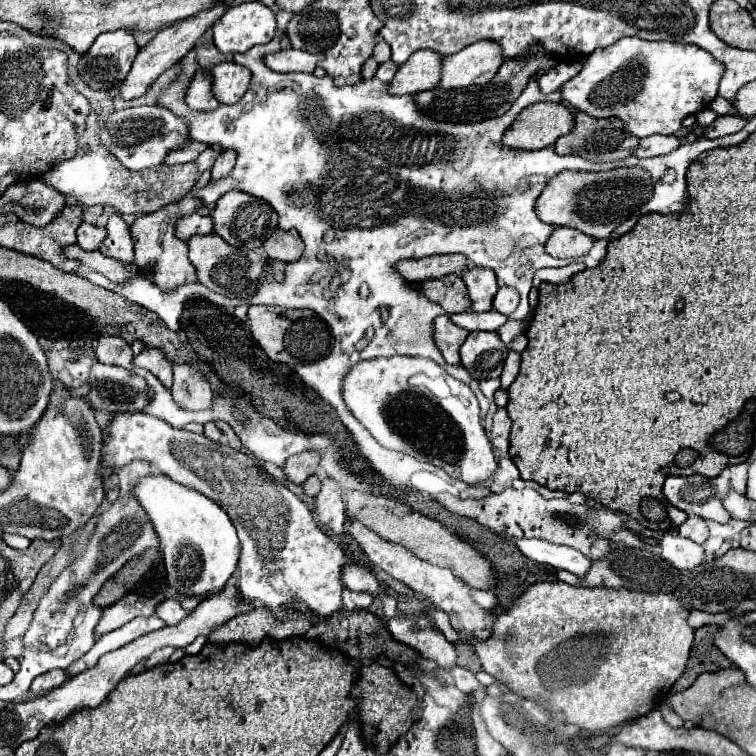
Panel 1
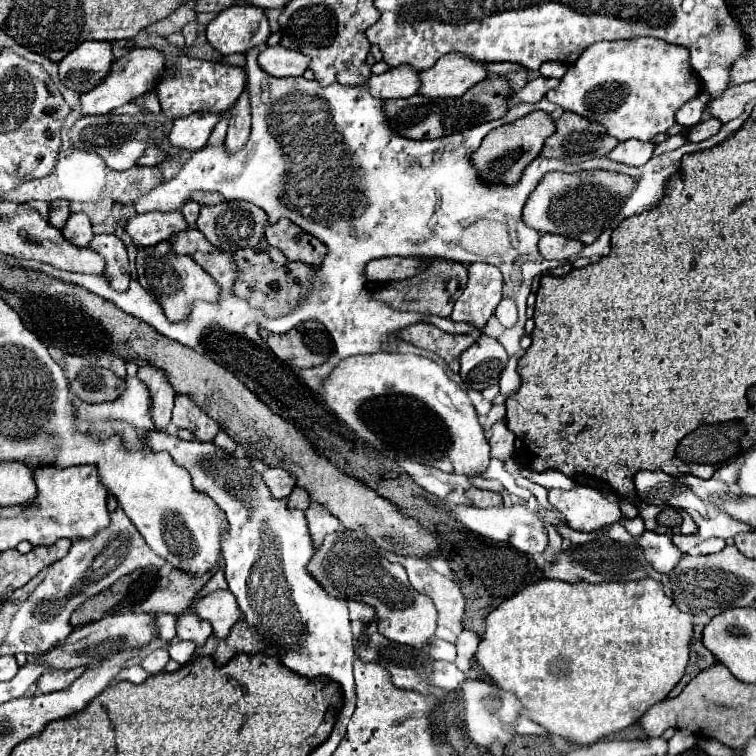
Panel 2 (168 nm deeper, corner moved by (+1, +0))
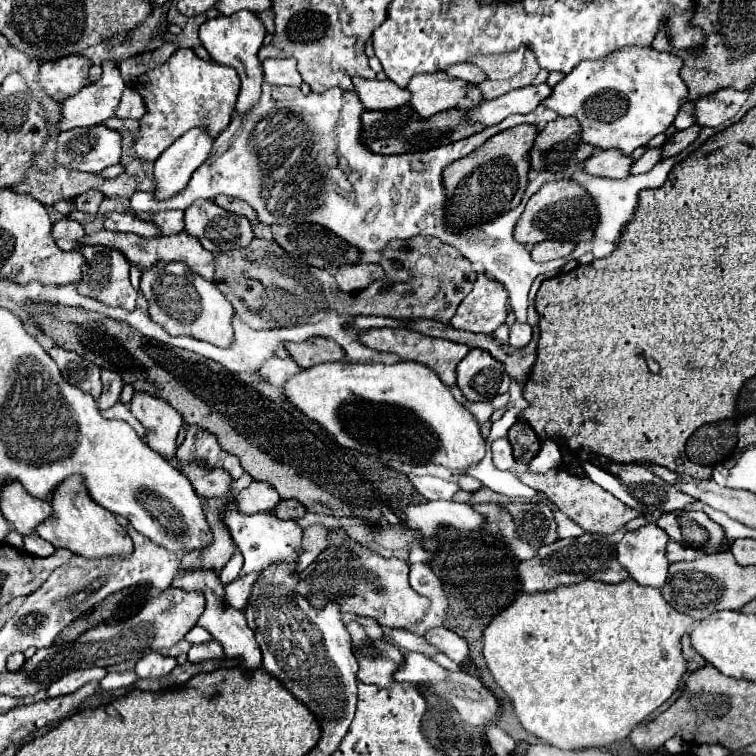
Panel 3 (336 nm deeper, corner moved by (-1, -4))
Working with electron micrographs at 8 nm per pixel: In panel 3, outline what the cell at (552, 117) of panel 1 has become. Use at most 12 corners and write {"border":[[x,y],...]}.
{"border":[[537,128],[491,136],[443,170],[459,234],[519,206]]}

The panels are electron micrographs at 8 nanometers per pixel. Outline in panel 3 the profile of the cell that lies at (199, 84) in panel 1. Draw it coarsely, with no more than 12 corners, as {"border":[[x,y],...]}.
{"border":[[189,130],[155,162],[155,198],[185,190],[213,138]]}

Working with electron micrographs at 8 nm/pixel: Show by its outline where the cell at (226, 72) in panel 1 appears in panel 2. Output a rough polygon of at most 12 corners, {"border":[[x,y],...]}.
{"border":[[181,56],[157,90],[171,118],[231,110],[239,66]]}

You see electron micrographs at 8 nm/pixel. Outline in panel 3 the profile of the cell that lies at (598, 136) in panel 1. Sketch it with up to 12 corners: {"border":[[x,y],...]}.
{"border":[[557,118],[535,138],[531,170],[565,172],[591,156],[577,118]]}

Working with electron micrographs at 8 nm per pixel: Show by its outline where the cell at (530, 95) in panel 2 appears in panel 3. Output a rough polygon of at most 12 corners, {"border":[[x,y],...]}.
{"border":[[547,84],[483,100],[467,122],[489,128],[511,114],[529,114],[551,96]]}

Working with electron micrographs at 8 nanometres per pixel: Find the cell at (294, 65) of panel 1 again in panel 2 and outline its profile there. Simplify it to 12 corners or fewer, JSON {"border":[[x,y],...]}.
{"border":[[265,48],[259,66],[277,78],[303,76],[309,56]]}

